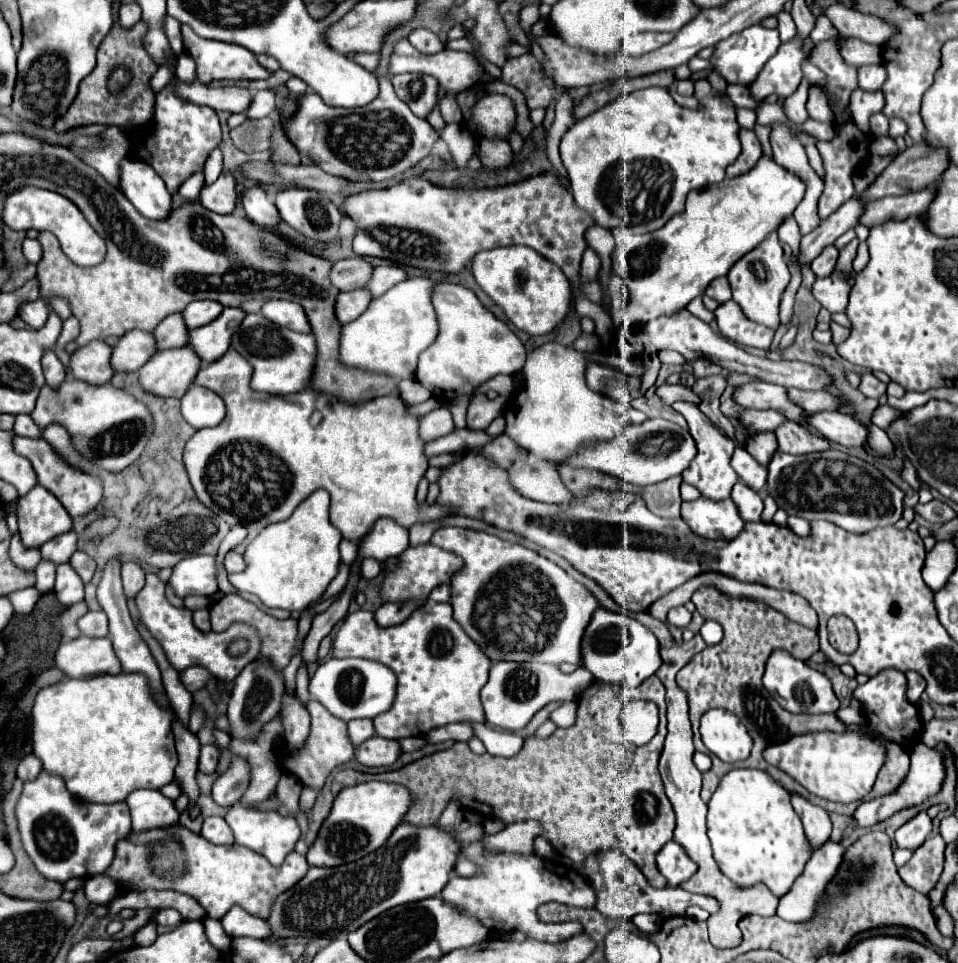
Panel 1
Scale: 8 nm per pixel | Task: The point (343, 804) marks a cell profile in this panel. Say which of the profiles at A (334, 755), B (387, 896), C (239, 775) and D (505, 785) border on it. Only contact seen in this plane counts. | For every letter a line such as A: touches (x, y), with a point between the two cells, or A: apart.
A: apart
B: touches (362, 856)
C: apart
D: touches (391, 782)

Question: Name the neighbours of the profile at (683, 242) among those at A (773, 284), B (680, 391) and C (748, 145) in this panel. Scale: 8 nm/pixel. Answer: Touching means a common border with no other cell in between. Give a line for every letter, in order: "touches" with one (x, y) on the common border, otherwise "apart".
A: touches (749, 251)
B: apart
C: touches (747, 171)

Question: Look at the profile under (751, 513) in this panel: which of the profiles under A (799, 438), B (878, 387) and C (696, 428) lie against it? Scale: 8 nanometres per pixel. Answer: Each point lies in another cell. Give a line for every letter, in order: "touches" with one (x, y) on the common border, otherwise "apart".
A: apart
B: apart
C: touches (732, 488)

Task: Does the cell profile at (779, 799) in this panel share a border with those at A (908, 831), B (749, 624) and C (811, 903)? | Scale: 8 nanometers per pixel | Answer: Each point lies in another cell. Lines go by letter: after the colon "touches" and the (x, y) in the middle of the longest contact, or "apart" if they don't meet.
A: apart
B: touches (753, 768)
C: touches (798, 876)

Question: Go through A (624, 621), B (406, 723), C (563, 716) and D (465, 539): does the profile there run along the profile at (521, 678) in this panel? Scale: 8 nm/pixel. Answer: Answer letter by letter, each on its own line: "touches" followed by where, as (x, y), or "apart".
A: touches (589, 671)
B: touches (480, 693)
C: touches (568, 700)
D: touches (526, 661)

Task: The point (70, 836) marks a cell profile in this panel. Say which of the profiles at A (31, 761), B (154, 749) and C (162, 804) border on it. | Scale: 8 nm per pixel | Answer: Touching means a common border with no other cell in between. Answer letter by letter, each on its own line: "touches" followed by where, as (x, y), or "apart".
A: touches (34, 778)
B: touches (75, 795)
C: touches (130, 815)

